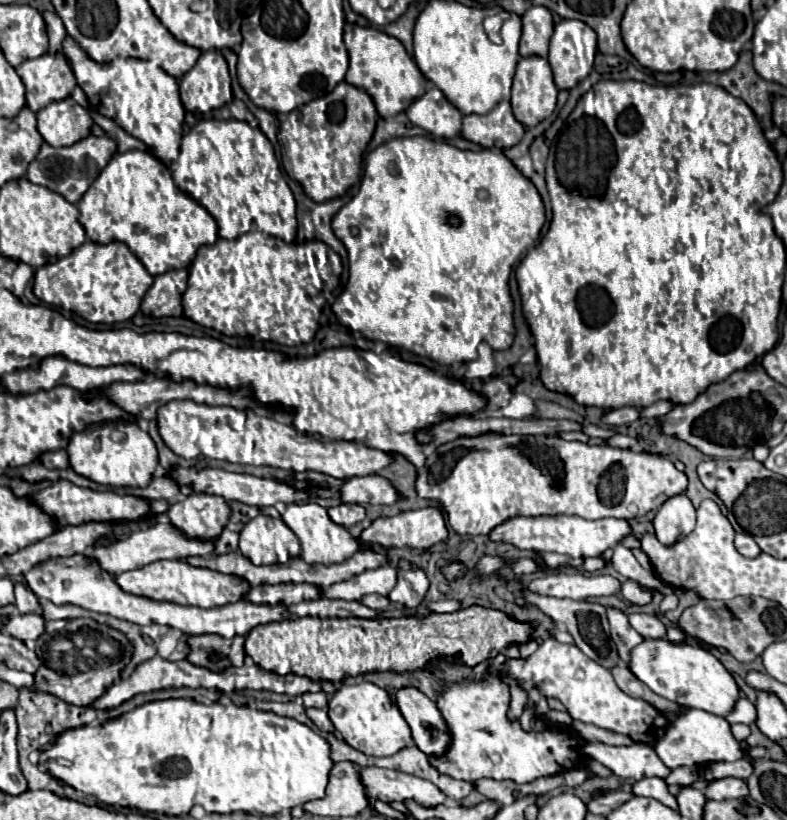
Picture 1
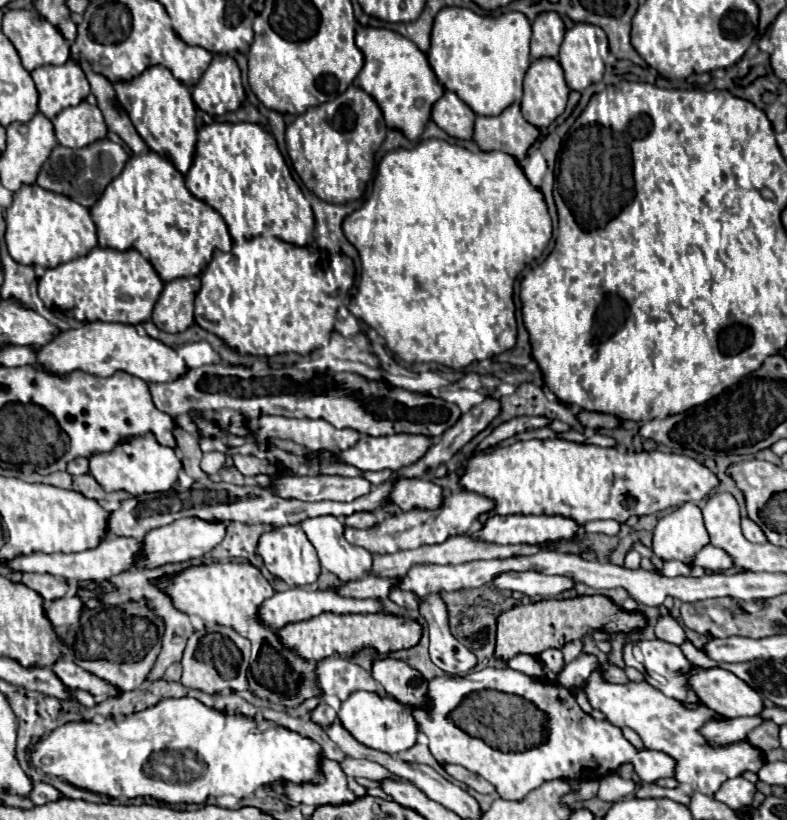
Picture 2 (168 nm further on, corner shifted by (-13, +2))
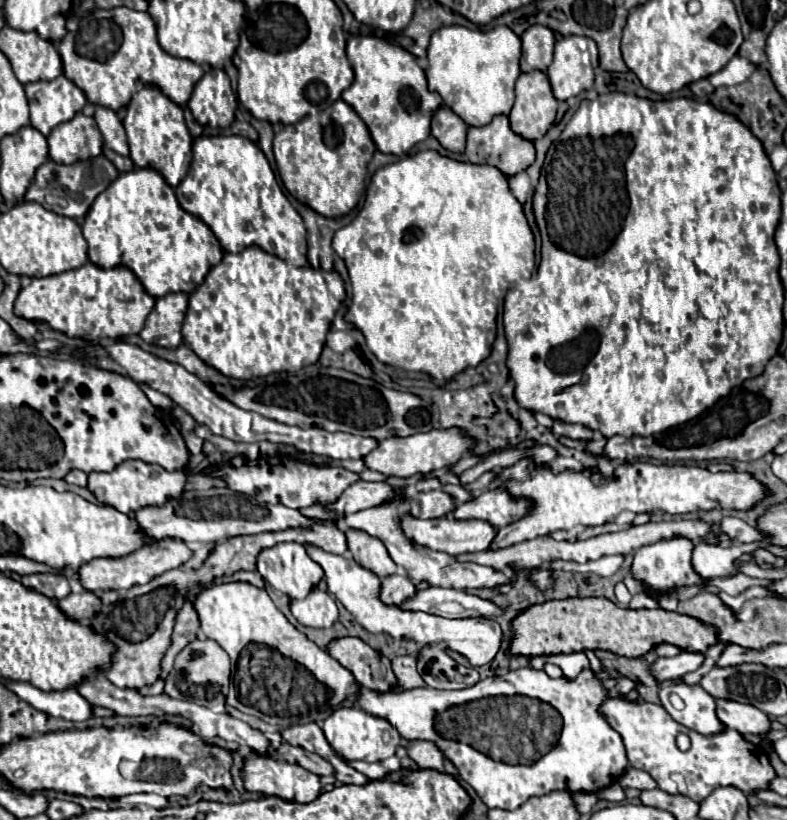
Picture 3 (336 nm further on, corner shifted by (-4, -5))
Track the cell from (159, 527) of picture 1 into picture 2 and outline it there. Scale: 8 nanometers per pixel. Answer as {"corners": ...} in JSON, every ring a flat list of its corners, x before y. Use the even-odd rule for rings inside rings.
{"corners":[[106,538,102,540,96,548,76,552,76,554,30,554,30,556,20,556,8,562,8,566,16,572,48,572,56,578,66,578,66,580,108,580,116,574,122,574,126,570,132,570,132,564,136,564,136,552,140,552,140,540,132,538]]}

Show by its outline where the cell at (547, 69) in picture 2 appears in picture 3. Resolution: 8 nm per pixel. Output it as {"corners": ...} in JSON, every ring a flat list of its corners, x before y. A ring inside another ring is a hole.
{"corners":[[543,71,521,73,515,87,515,105,509,113,511,129,527,141,541,139,553,125,557,101]]}

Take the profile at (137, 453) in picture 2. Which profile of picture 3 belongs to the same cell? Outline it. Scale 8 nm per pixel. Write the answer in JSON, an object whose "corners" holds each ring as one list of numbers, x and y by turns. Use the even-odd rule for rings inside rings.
{"corners":[[123,461,111,473,89,473,89,491,103,505,115,507,121,513,133,513,149,505,165,505,169,499,177,499,183,493,185,481,185,471,165,471,159,465,143,461]]}

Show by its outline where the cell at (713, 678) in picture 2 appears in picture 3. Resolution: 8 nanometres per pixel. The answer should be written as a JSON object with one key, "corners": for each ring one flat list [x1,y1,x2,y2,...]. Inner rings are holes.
{"corners":[[717,699,717,715,727,727,739,731,741,735,765,735,771,731,769,717,751,705]]}

